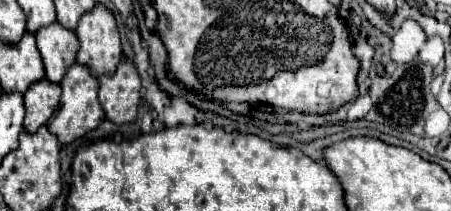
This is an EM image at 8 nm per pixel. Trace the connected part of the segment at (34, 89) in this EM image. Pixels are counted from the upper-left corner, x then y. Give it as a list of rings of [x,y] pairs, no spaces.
[[[46,77],[28,87],[28,91],[24,93],[24,105],[26,105],[24,129],[26,131],[38,131],[38,127],[50,119],[50,115],[58,107],[60,93],[62,93],[60,85],[50,83]]]

